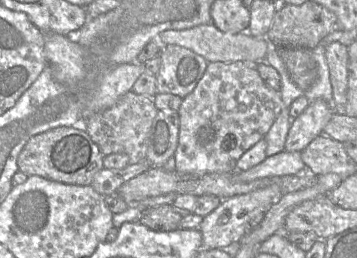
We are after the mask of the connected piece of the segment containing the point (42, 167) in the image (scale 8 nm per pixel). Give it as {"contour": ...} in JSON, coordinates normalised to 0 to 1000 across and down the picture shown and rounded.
{"contour":[[[168,488],[84,535],[53,597],[48,636],[76,682],[104,678],[182,713],[241,721],[291,651],[289,620],[291,601],[241,504]]]}

